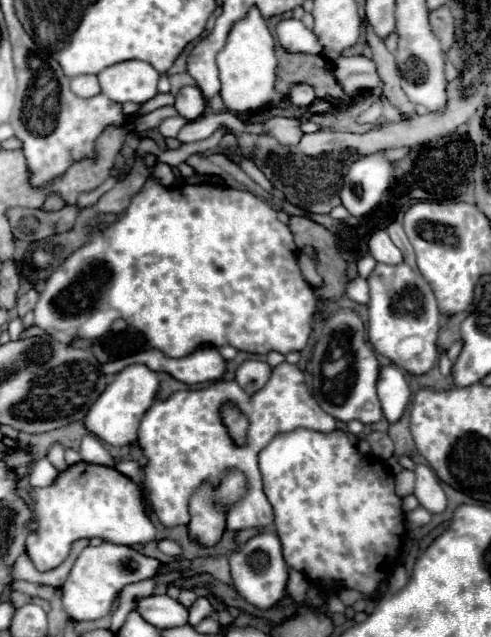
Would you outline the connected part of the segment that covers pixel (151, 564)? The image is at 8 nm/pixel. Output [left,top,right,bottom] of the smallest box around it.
[62,541,190,621]

